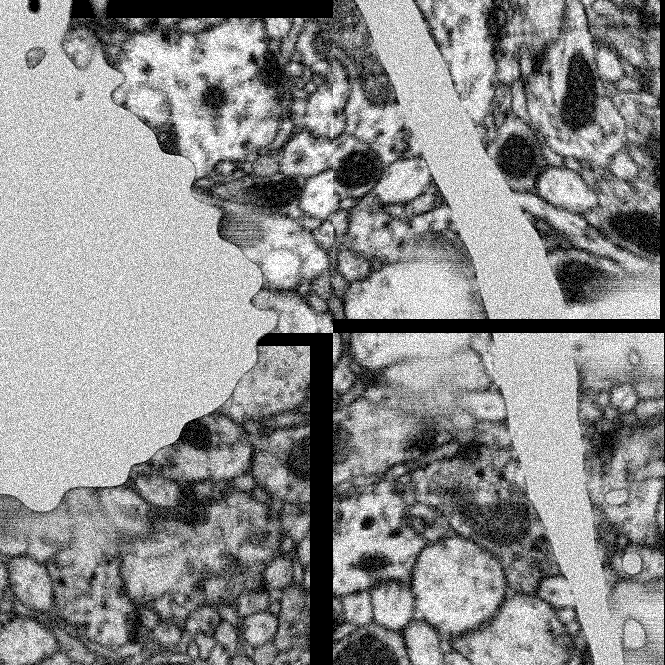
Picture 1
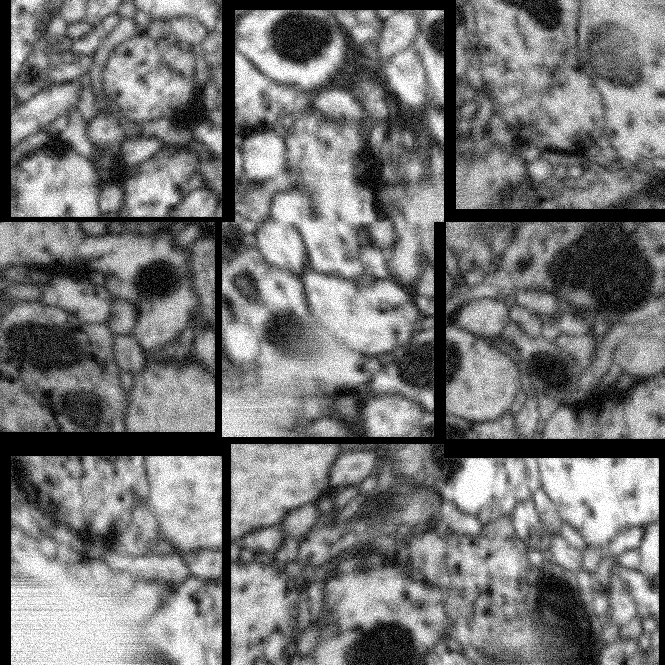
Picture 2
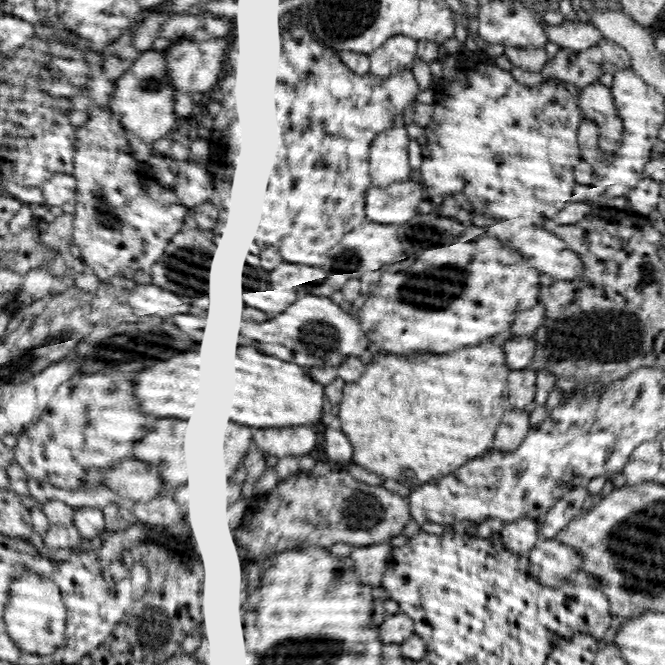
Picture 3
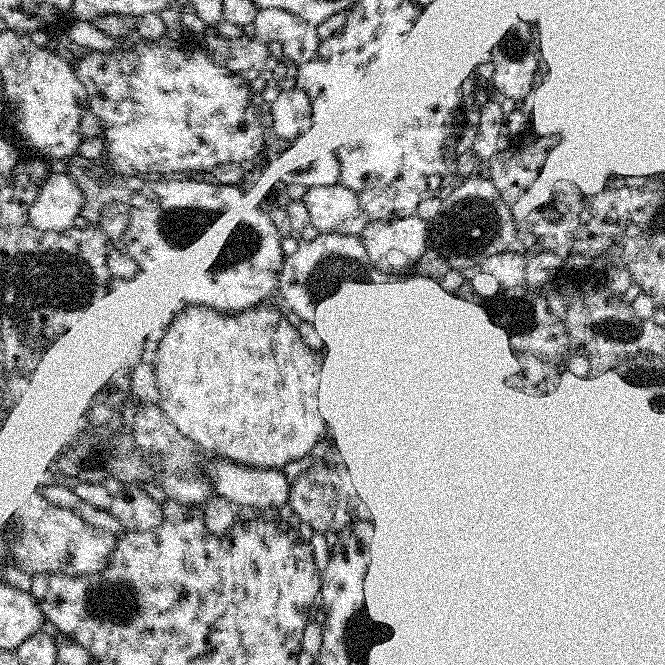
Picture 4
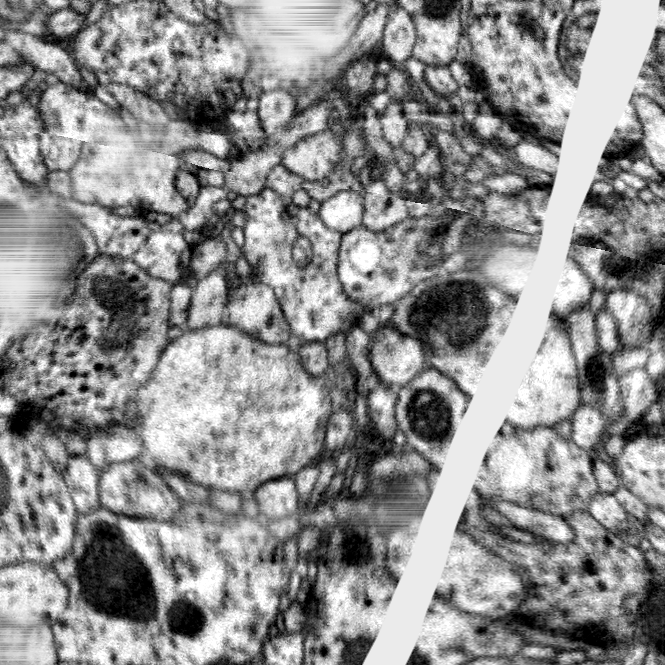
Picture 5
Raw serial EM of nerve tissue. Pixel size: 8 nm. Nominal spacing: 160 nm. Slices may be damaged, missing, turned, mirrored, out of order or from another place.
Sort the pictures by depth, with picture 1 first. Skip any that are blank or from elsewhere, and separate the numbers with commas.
1, 3, 4, 2, 5

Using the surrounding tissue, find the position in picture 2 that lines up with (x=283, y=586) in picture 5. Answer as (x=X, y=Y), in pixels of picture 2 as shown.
(x=296, y=616)

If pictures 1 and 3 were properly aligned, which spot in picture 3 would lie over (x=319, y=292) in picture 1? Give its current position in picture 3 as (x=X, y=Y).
(x=357, y=352)

